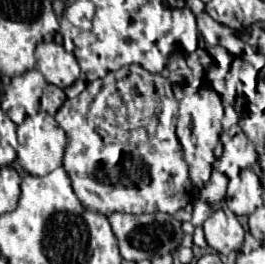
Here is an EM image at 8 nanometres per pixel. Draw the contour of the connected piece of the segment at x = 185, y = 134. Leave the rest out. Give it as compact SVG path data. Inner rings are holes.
M209 85L199 87L195 93L187 93L179 105L177 115L177 137L183 145L185 161L189 165L189 175L195 187L203 187L211 177L211 163L215 161L213 149L219 143L221 137L221 119L223 119L223 105L221 97L209 89Z

